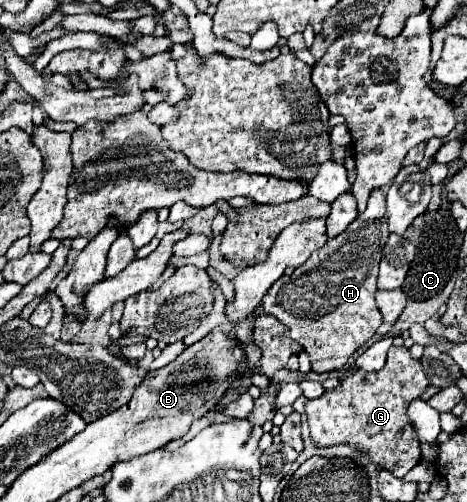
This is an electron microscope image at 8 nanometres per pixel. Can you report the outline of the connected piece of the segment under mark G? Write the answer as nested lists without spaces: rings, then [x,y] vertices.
[[[392,346],[388,352],[388,360],[386,360],[382,370],[378,370],[378,372],[356,370],[354,374],[346,376],[340,382],[340,386],[326,390],[324,396],[306,402],[306,416],[308,416],[312,440],[318,448],[332,448],[332,446],[342,446],[342,444],[356,446],[356,448],[360,448],[360,452],[364,456],[370,458],[372,464],[396,474],[398,478],[402,478],[420,462],[420,444],[414,436],[414,428],[410,426],[410,422],[406,418],[406,406],[414,398],[418,398],[426,386],[428,386],[428,378],[424,374],[420,362],[410,358],[408,348]]]

